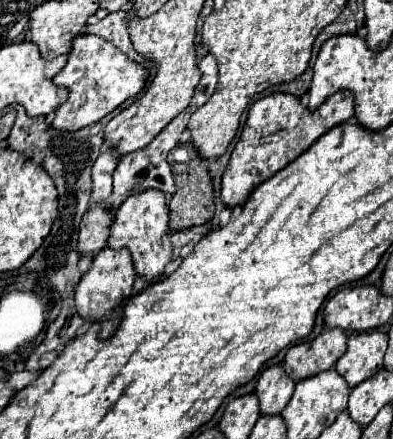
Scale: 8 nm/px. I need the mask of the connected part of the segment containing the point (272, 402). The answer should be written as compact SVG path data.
M275 365L265 369L257 381L257 391L255 391L259 397L261 413L263 415L281 413L289 403L293 391L295 391L295 383L285 375L283 367Z

